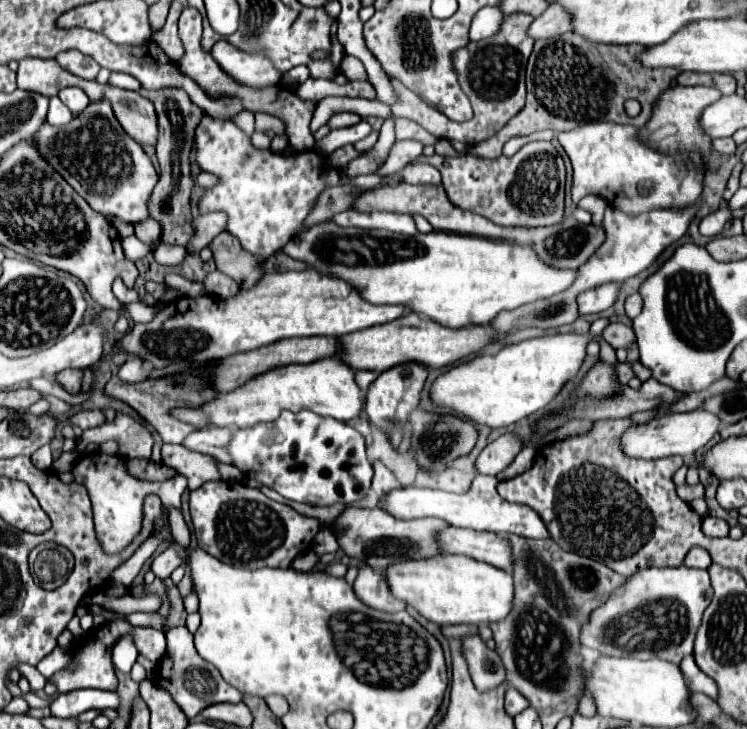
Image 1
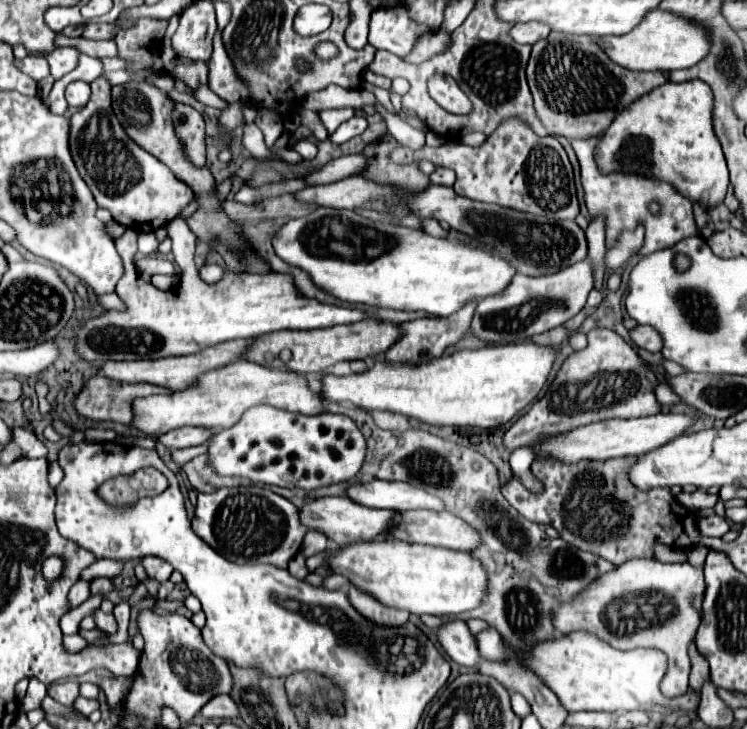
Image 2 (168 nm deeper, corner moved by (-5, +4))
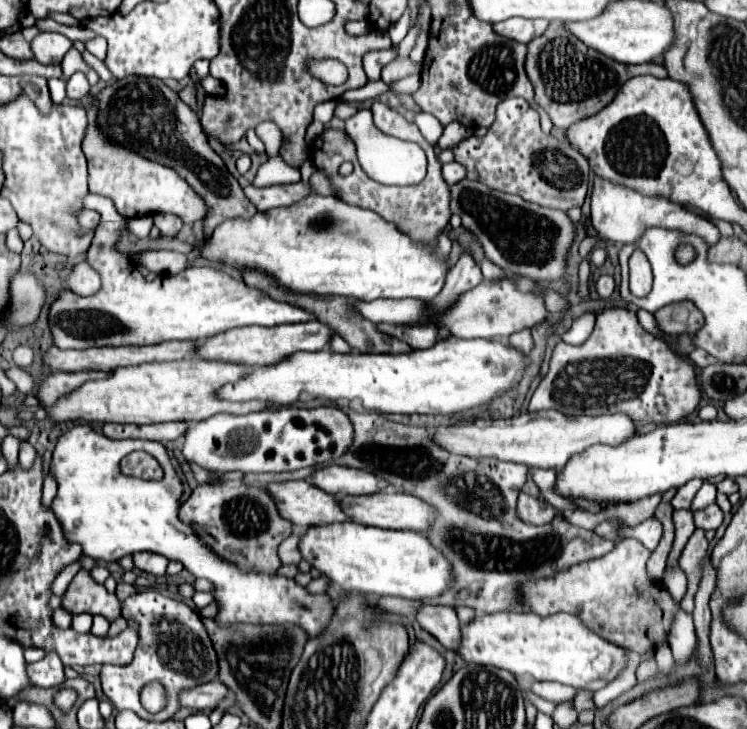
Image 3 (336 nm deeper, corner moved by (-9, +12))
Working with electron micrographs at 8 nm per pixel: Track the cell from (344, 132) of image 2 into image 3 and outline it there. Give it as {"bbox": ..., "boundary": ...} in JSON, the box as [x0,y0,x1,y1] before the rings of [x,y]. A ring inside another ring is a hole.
{"bbox":[345,108,427,186],"boundary":[[[363,108],[355,116],[345,120],[345,130],[357,146],[357,157],[360,166],[375,182],[407,186],[407,184],[419,184],[425,178],[425,170],[427,170],[425,152],[413,142],[403,142],[403,140],[395,139],[395,137],[393,140],[393,138],[377,132],[377,128],[373,124],[371,110]]]}

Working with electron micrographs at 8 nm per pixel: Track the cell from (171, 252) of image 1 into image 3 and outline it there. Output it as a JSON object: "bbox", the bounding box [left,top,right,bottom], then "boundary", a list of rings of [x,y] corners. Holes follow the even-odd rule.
{"bbox":[153,214,183,238],"boundary":[[[157,214],[157,216],[153,216],[153,220],[155,220],[155,226],[161,230],[161,234],[163,234],[163,236],[167,236],[167,238],[177,236],[177,232],[179,232],[179,230],[181,230],[181,226],[183,226],[183,222],[181,222],[181,218],[179,218],[179,216]]]}

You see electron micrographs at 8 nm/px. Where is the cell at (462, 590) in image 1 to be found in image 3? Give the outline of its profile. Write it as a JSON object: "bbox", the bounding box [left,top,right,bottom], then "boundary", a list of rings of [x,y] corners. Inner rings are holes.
{"bbox":[301,522,455,600],"boundary":[[[357,522],[349,524],[323,524],[321,528],[309,528],[301,538],[301,554],[305,560],[311,562],[321,574],[325,574],[331,582],[339,584],[347,592],[361,592],[373,596],[399,596],[407,600],[421,600],[421,598],[437,598],[447,588],[451,588],[455,580],[455,572],[451,562],[437,550],[423,534],[409,532],[409,530],[383,530],[373,526],[363,526]]]}

